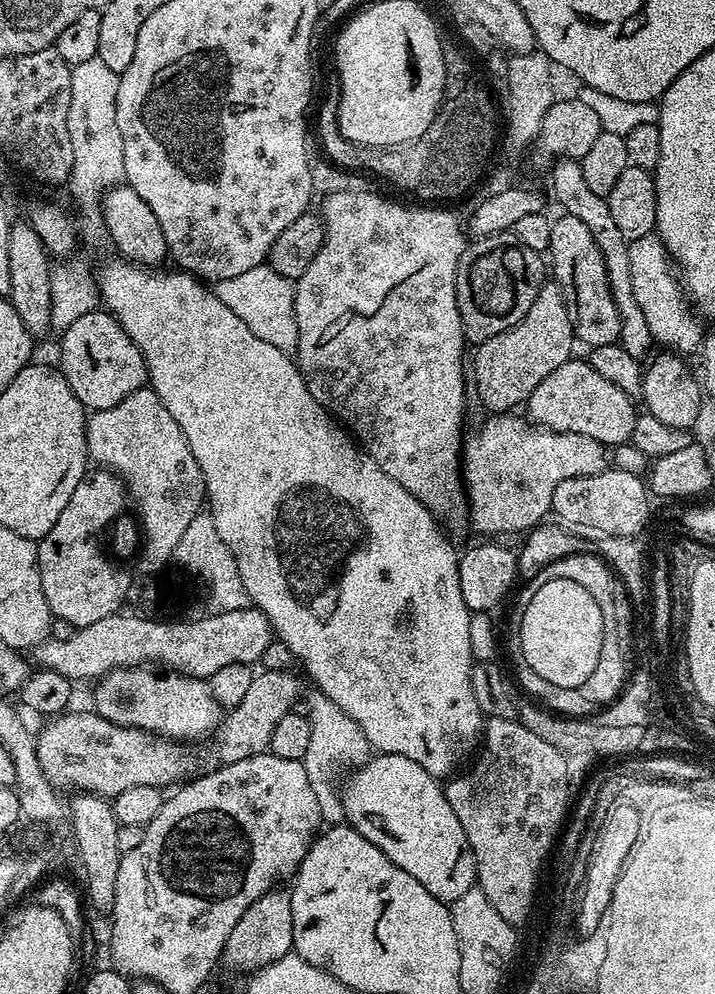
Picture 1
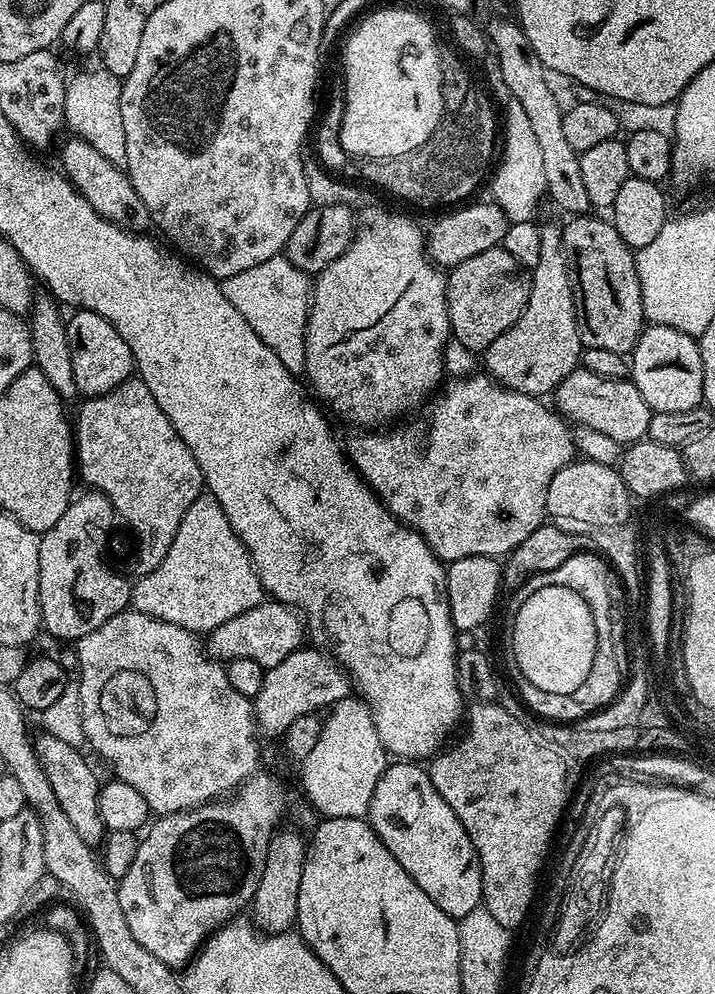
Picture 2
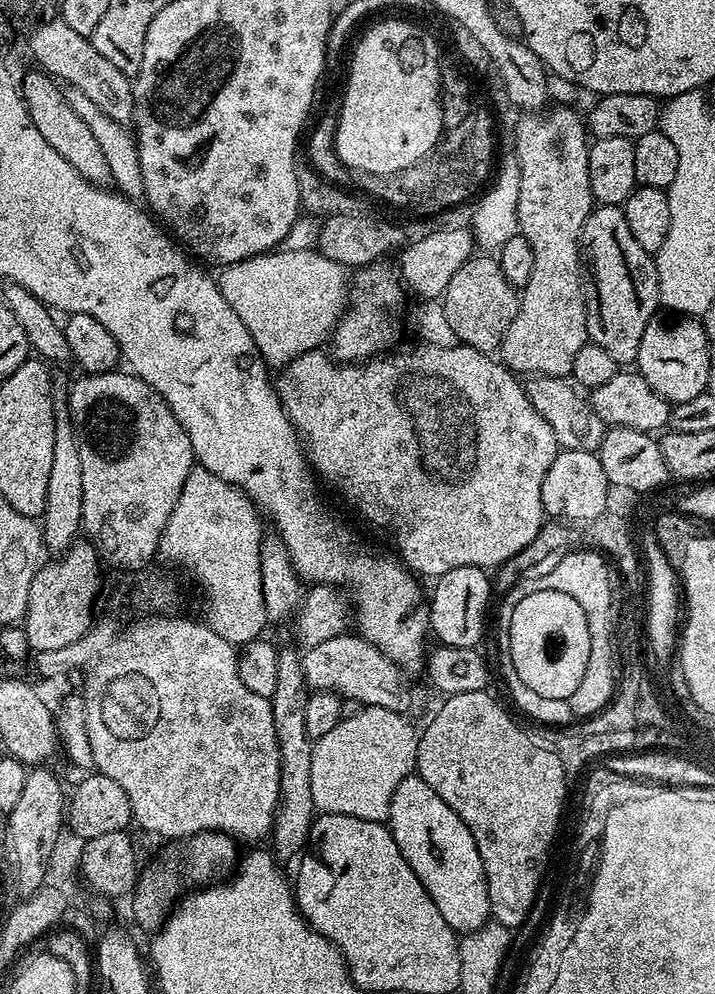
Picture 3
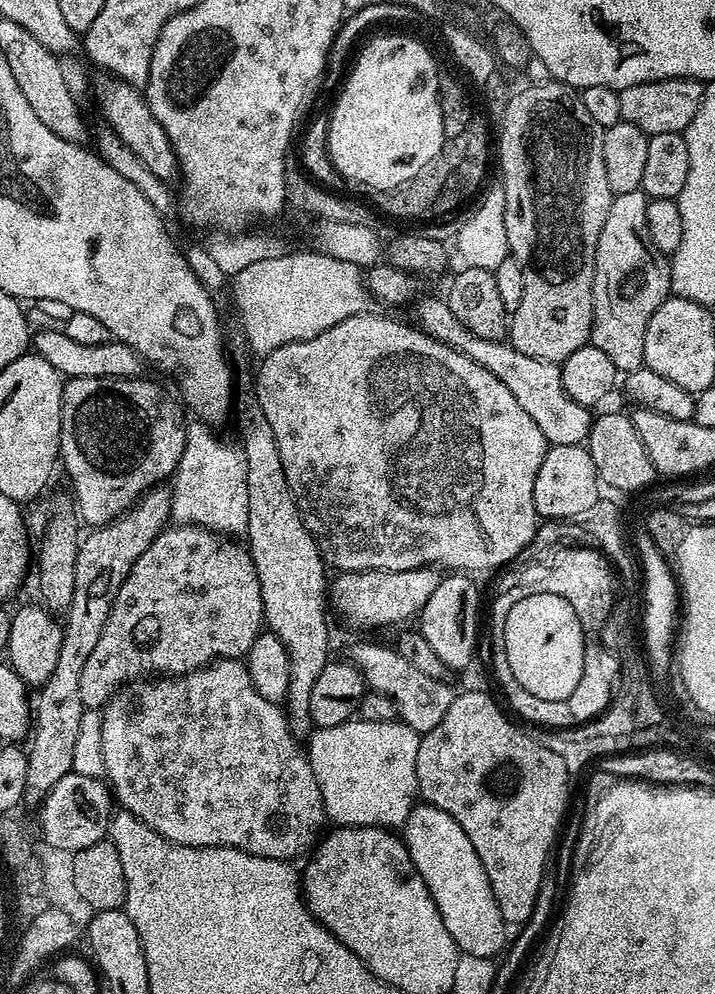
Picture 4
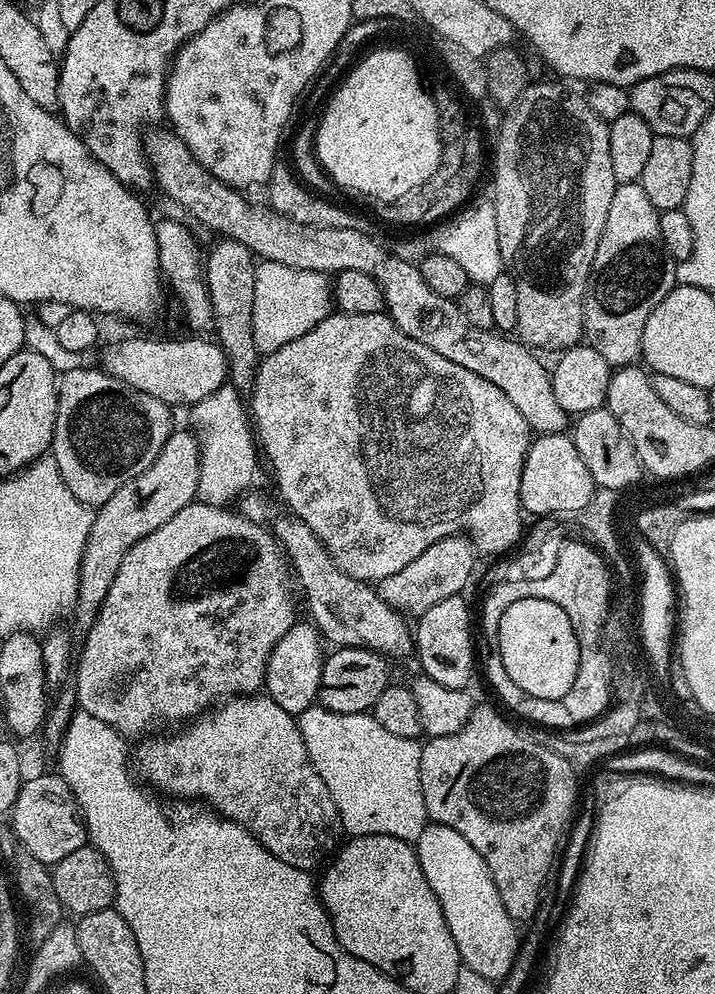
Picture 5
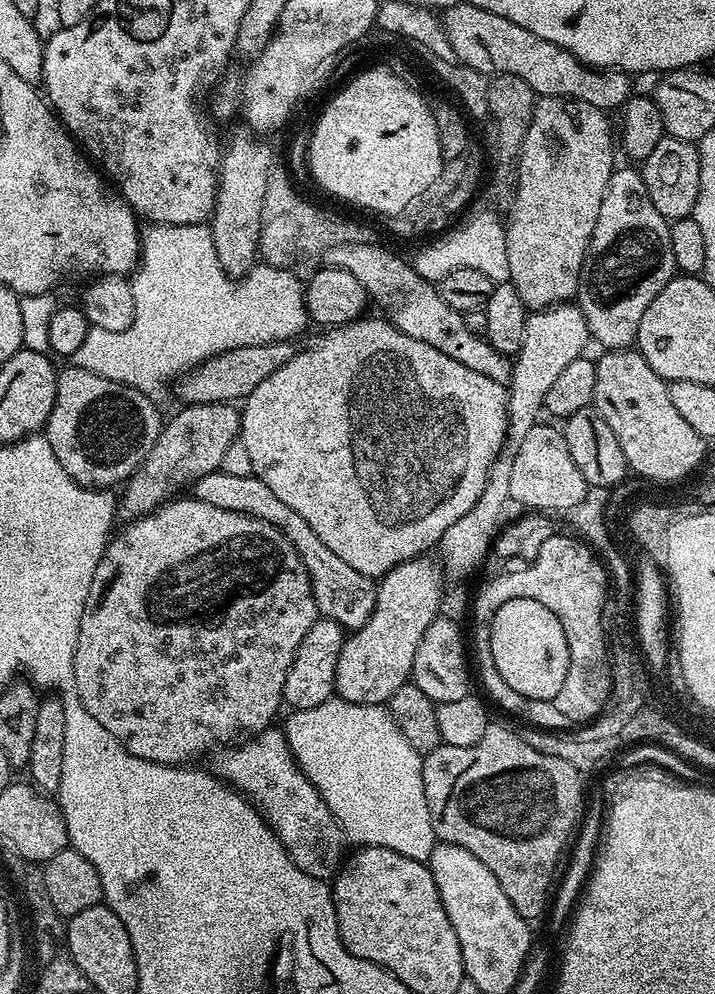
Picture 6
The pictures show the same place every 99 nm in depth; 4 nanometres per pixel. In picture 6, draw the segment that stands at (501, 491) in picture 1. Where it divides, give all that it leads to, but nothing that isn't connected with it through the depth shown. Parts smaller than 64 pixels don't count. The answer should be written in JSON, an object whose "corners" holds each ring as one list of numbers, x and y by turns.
{"corners":[[361,318,352,321,350,324,329,327,325,331,328,333,321,340,314,341,309,348,301,347,294,354,294,358,290,358,290,362,286,362,284,366,278,366,278,370,274,370,274,374,270,374,270,378,266,378,266,382,261,382,260,385,254,386,252,393,244,397,242,401,238,440,239,443,244,444,247,453,250,454,251,475,262,478,262,482,266,482,266,486,270,486,270,490,274,490,274,495,281,502,286,502,286,506,290,506,290,510,294,510,294,514,300,515,309,524,310,530,314,530,314,534,318,534,318,538,322,538,322,543,330,550,334,550,334,554,338,554,338,558,342,558,342,562,348,563,349,566,354,566,354,570,362,570,362,574,379,578,386,575,394,566,425,555,429,551,428,547,431,544,432,547,439,545,440,535,446,530,450,530,450,526,454,526,454,522,458,522,458,518,462,518,474,506,474,502,478,502,484,487,488,484,490,466,494,466,494,462,499,458,500,451,504,448,504,439,508,437,508,393,505,385,494,382,494,378,486,378,486,374,478,374,478,370,470,370,470,366,462,366,462,362,454,362,454,358,446,358,446,354,442,354,442,350,434,350,434,346,426,346,426,342,418,342,414,338,402,334,402,330,398,330,387,319,368,319]]}

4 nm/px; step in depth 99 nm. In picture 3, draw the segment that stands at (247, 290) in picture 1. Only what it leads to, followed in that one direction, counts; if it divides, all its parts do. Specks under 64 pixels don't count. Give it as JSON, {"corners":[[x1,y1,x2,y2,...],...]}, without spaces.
{"corners":[[273,250,271,252,262,252,254,258,246,258,242,262,238,262,234,265,234,272,236,272,236,276,240,280,252,280,252,320,250,316,252,337,265,364,276,370,283,368,285,364,289,364,294,358,298,358,302,354,317,351,323,345,320,343,323,340,325,343,331,337,333,328,340,321,341,316,344,315,346,301,350,295,350,276,344,265,339,264,336,260,326,258,318,250]]}

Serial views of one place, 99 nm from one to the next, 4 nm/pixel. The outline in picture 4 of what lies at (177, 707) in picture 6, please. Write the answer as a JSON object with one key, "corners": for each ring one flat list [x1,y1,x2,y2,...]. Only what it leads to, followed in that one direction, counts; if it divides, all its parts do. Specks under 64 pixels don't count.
{"corners":[[182,524,165,527,164,531,158,533,154,538,154,542,150,542,150,546,146,546,146,554,142,554,138,558,138,562,134,562,126,582,122,582,122,586,118,590,118,598,114,598,110,618,106,618,106,626,102,626,102,638,98,638,94,650,90,650,90,658,86,658,86,666,82,666,82,679,78,682,78,694,82,694,85,709,103,709,114,693,123,688,125,684,151,677,153,674,163,674,165,677,175,678,184,675,185,672,193,672,196,668,203,668,204,665,211,664,213,660,239,660,247,657,248,651,254,646,254,642,260,637,261,631,265,627,264,606,258,574,252,561,252,553,241,541,239,544,238,540,198,525]]}

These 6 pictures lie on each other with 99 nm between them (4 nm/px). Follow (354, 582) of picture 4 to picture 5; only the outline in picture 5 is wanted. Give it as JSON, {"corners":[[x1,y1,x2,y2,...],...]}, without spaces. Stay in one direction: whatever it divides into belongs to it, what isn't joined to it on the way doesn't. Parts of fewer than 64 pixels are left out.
{"corners":[[461,534,459,536,447,536,434,546,426,546,414,562,409,562,398,574,390,574,390,578,382,578,378,582,378,591,384,601,401,614,418,618,430,606,442,602,442,598,461,595,476,568,478,553,469,537]]}

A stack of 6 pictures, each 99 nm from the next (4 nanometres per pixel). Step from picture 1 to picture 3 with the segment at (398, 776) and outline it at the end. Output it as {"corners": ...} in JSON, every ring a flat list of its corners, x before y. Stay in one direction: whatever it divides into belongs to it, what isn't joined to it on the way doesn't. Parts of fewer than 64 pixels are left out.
{"corners":[[418,774,402,778,398,782,398,790,394,790,394,798,390,802,388,829,392,832,394,842,398,842,398,850,402,850,402,858,418,874,418,882,434,898,434,906,438,906,438,914,446,918,446,926,450,926,457,934,467,934,478,930,490,920,490,898,486,890,486,874,482,866,482,854,478,854,474,834,426,786,426,782]]}

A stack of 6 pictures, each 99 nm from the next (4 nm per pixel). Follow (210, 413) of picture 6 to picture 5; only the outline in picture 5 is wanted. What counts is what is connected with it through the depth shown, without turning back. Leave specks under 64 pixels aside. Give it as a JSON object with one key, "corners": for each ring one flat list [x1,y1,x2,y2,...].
{"corners":[[174,430,168,435,158,458,154,458,150,470,142,470,138,478,130,478,130,482,114,490,108,501,95,509,80,563,74,609,80,630,87,630,96,621,98,610,110,590,110,582,114,582,114,574,118,574,118,566,122,566,122,558,126,558,129,550,197,499,199,466,200,446,196,436,188,430]]}

